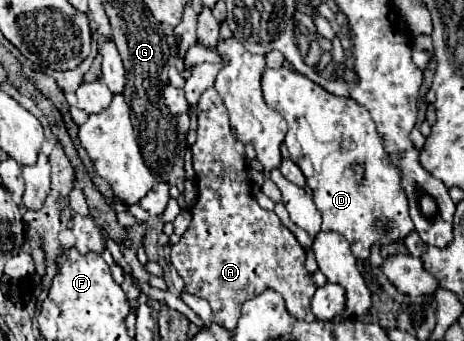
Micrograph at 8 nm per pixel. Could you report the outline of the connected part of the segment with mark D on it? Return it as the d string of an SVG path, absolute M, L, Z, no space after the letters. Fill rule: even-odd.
M287 67L265 69L261 77L261 89L265 103L271 109L279 111L289 123L285 143L289 147L291 159L303 171L307 187L313 191L313 201L323 215L323 231L341 233L351 243L351 251L355 257L369 259L373 245L403 241L415 229L409 217L409 201L401 187L401 173L391 163L383 147L383 137L377 133L375 123L371 121L365 107L361 107L351 97L337 97L325 91L321 85Z

